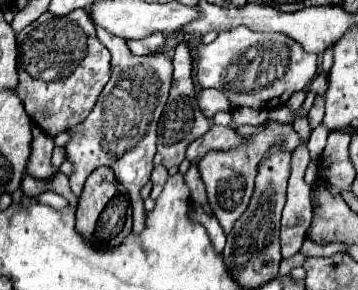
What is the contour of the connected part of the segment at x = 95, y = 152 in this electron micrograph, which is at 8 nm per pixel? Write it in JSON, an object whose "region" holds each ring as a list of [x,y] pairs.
{"region":[[[97,26],[97,38],[111,52],[111,78],[103,88],[91,114],[75,128],[71,128],[71,142],[65,146],[69,162],[75,164],[71,190],[75,196],[81,194],[87,176],[99,168],[109,166],[115,172],[117,182],[127,190],[133,206],[133,234],[141,234],[145,228],[145,210],[139,190],[150,180],[154,168],[151,158],[151,138],[157,144],[157,124],[167,102],[171,86],[171,58],[165,54],[135,56],[125,38],[113,36]]]}

